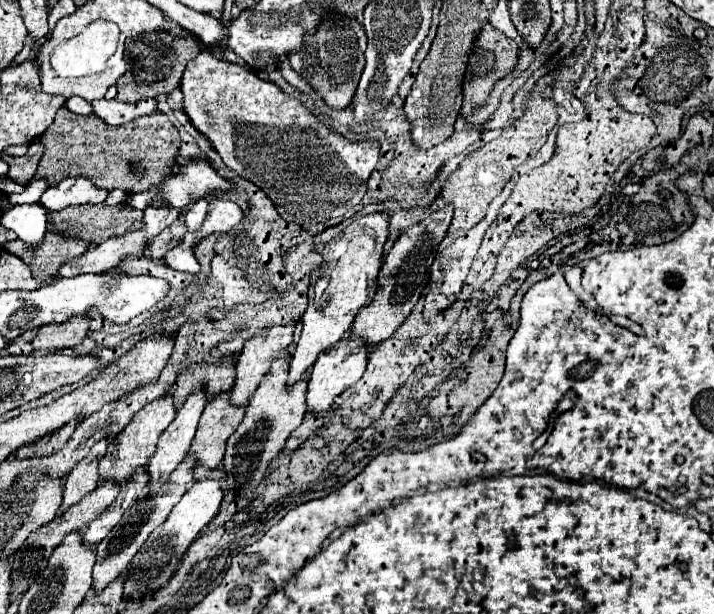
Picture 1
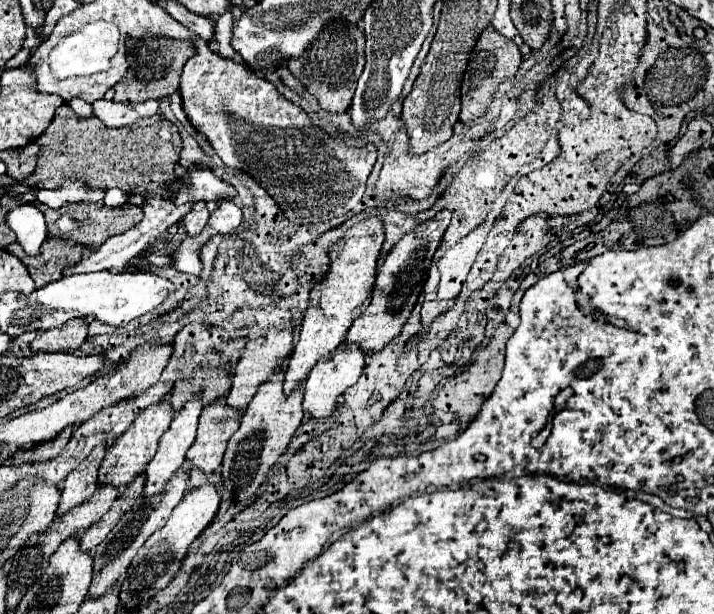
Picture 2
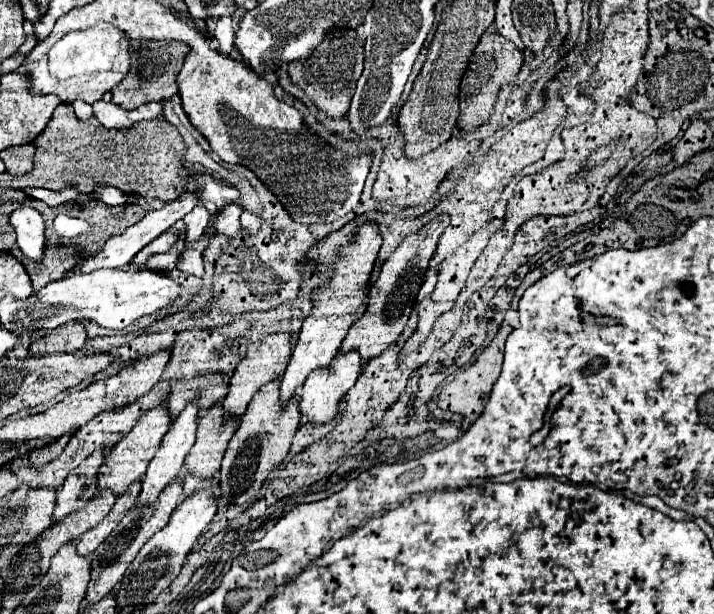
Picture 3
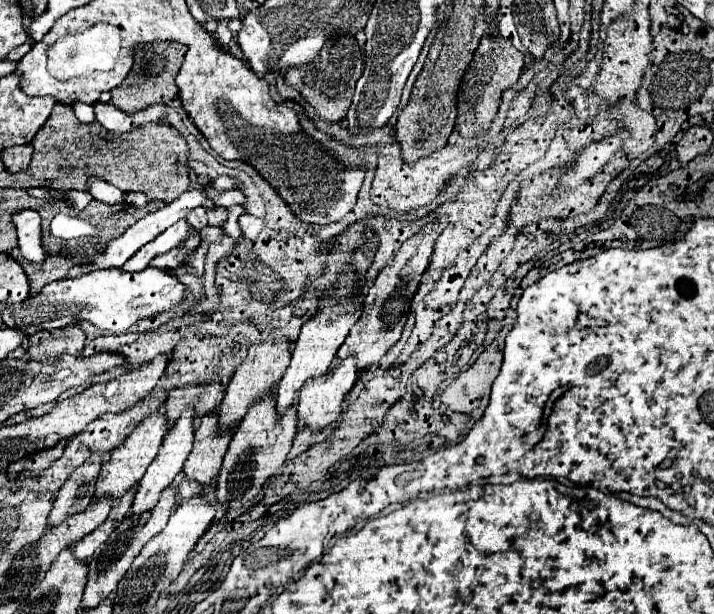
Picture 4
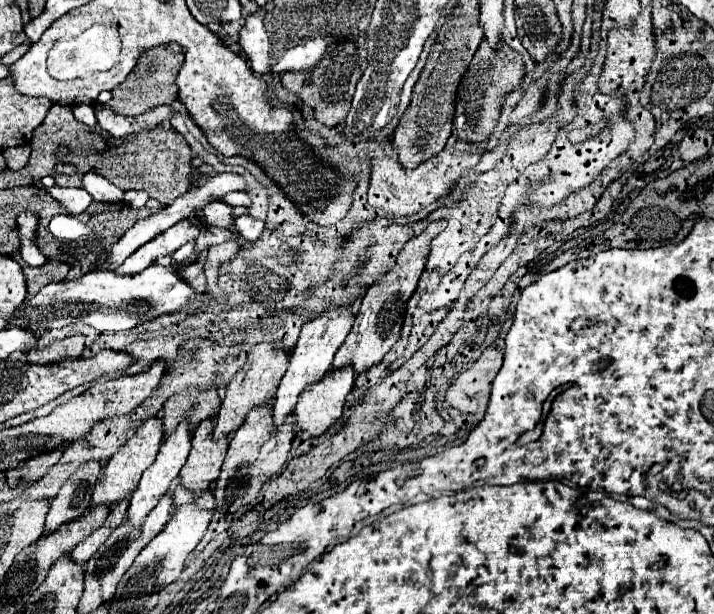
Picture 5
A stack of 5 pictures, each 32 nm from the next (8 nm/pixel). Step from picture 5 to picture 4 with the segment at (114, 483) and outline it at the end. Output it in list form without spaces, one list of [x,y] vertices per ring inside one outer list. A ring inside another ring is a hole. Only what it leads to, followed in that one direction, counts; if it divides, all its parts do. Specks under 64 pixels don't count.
[[[156,410],[152,414],[148,414],[132,432],[130,436],[108,456],[110,460],[102,464],[100,468],[100,476],[96,482],[96,494],[94,498],[102,498],[102,496],[112,496],[112,498],[120,498],[124,496],[132,486],[136,486],[140,482],[140,478],[144,476],[146,468],[150,466],[152,458],[156,456],[160,444],[162,444],[162,436],[168,432],[168,422],[166,422],[166,414]]]

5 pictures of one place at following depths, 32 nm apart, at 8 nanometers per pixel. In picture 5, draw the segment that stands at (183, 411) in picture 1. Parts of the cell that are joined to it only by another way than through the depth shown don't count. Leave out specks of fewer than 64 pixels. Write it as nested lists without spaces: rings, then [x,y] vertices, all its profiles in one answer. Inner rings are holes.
[[[180,420],[178,428],[170,434],[170,436],[164,436],[162,440],[162,446],[160,446],[160,452],[156,456],[156,460],[150,464],[150,468],[144,472],[138,488],[134,490],[132,494],[132,502],[130,502],[130,508],[128,508],[128,516],[126,520],[130,524],[140,524],[140,520],[144,520],[144,516],[148,516],[148,512],[158,504],[160,496],[168,490],[170,482],[180,474],[180,468],[184,466],[186,458],[188,458],[188,452],[190,452],[190,444],[192,444],[192,430],[188,426],[188,420]]]

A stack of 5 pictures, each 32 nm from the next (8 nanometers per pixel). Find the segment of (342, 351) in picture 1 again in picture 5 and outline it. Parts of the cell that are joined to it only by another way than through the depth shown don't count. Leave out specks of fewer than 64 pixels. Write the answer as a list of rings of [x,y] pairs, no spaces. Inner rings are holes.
[[[346,364],[344,368],[338,370],[330,370],[326,372],[320,380],[316,380],[314,384],[310,384],[298,398],[296,404],[296,424],[298,428],[310,432],[312,436],[320,436],[324,434],[330,426],[336,424],[336,420],[342,416],[342,408],[346,402],[346,396],[350,394],[350,390],[354,388],[354,380],[356,380],[356,372],[352,368],[352,364]]]

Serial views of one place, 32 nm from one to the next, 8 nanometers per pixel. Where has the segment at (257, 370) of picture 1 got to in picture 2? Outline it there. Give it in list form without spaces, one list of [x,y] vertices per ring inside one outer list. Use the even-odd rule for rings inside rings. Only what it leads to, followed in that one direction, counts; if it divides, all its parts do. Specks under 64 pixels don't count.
[[[272,328],[268,330],[264,336],[256,338],[256,340],[250,340],[246,342],[246,348],[244,348],[244,354],[240,356],[236,368],[234,368],[234,378],[232,378],[232,388],[230,388],[230,394],[228,394],[228,406],[232,408],[238,408],[238,410],[244,410],[248,406],[248,402],[252,400],[252,396],[256,394],[256,388],[268,380],[268,376],[274,372],[274,368],[278,364],[284,364],[290,356],[290,350],[292,350],[292,328]]]

